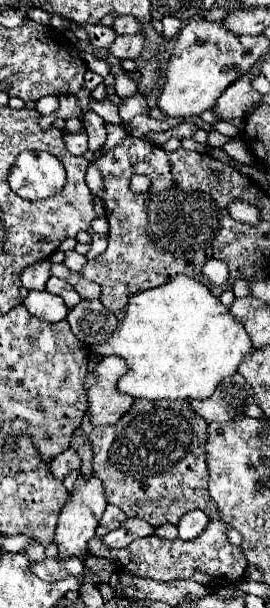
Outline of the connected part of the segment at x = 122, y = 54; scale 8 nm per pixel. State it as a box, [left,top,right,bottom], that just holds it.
[108,34,146,60]

